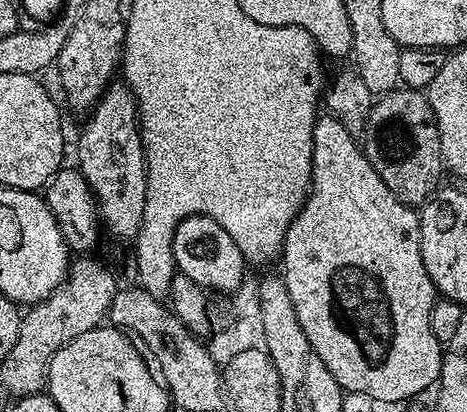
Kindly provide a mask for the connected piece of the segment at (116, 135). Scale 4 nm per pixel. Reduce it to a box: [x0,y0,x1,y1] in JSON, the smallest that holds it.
[76,83,146,241]

